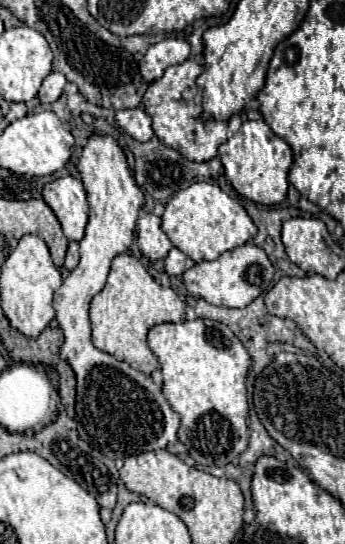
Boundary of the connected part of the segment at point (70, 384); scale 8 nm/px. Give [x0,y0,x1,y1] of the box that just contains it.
[52,360,76,416]

